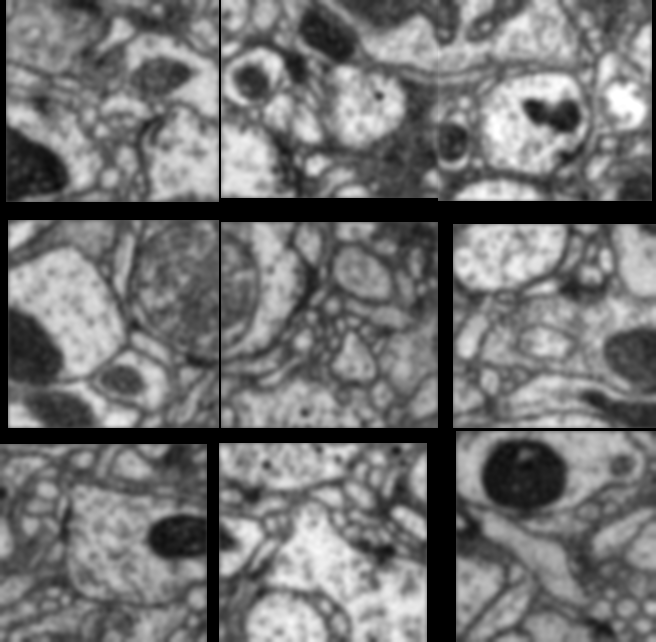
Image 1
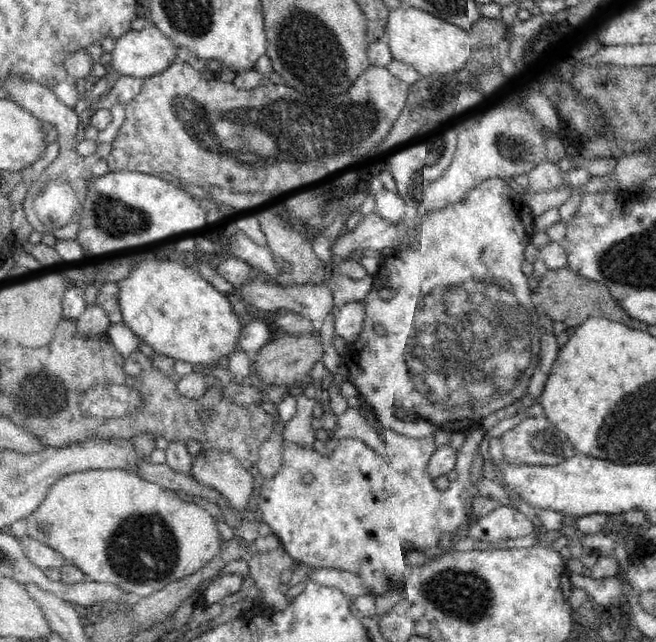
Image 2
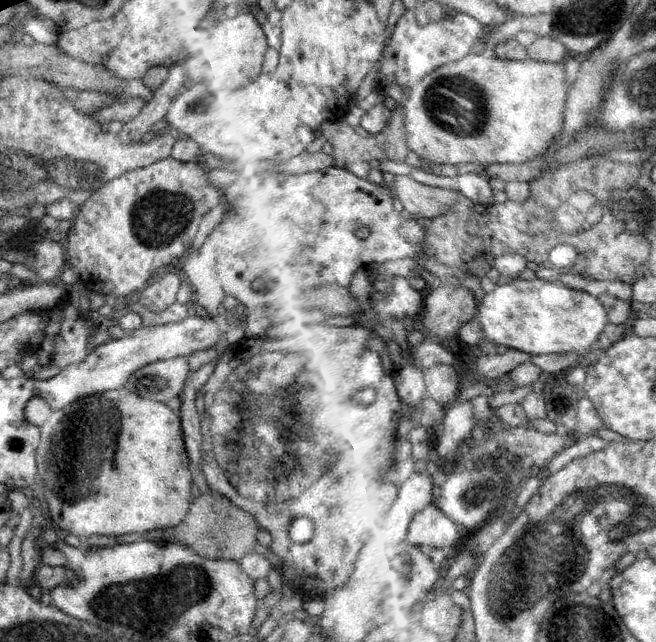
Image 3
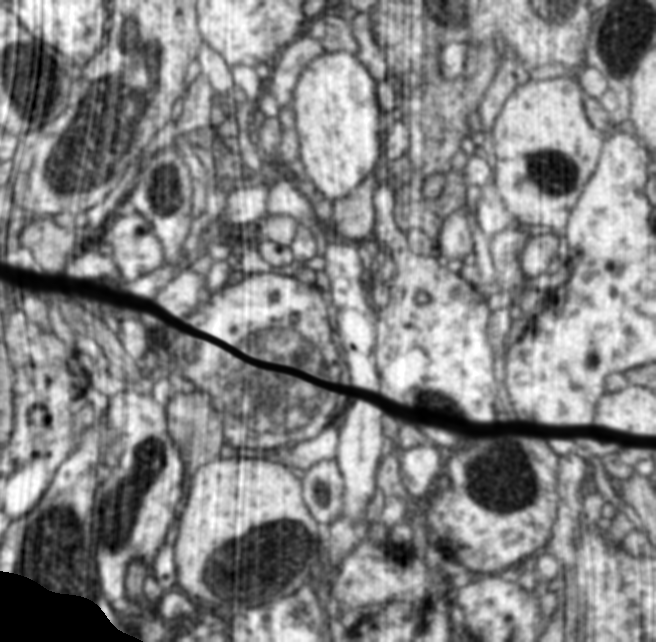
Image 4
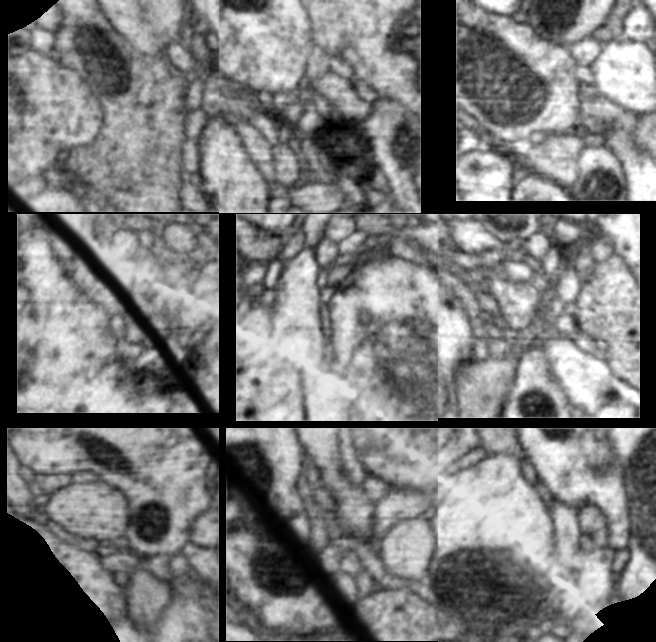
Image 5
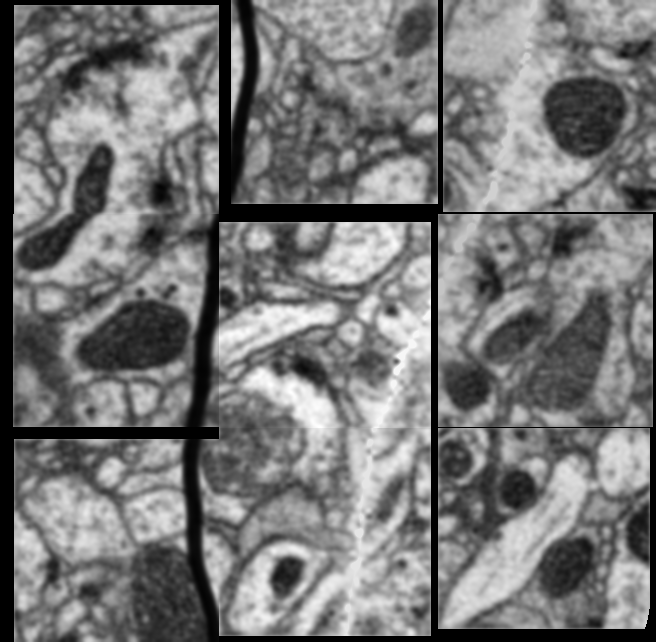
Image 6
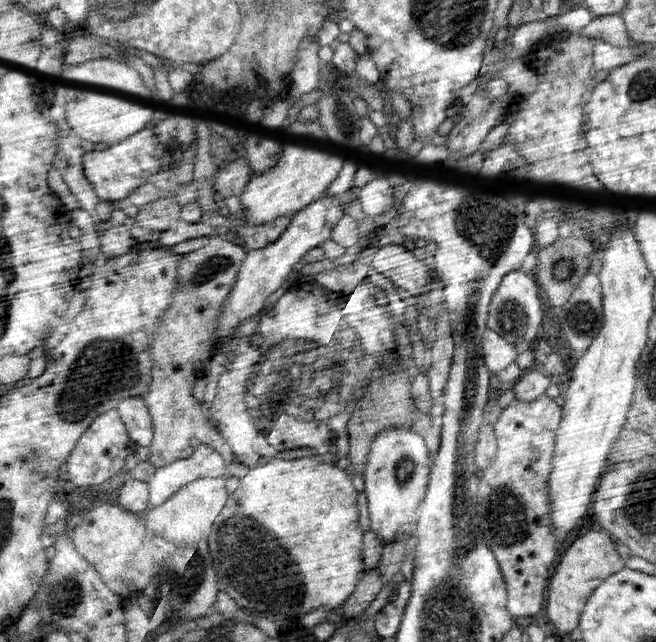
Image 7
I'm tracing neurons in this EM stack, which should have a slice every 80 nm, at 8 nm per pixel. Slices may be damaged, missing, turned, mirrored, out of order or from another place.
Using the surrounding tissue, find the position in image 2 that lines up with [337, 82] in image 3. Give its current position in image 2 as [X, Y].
[240, 636]

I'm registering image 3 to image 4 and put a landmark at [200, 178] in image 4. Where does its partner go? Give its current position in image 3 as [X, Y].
[489, 451]

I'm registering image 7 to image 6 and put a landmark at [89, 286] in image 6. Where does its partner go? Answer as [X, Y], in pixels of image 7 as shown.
[41, 346]

